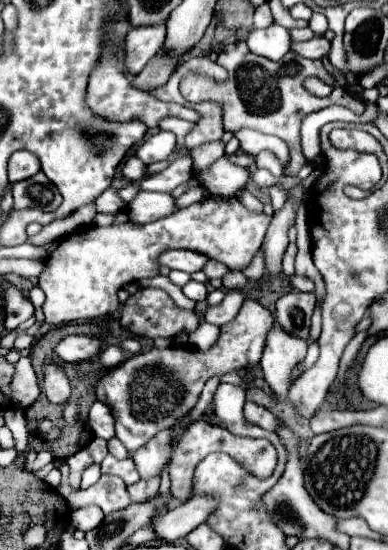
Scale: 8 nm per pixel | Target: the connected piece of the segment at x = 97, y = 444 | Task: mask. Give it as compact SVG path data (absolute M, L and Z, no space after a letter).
M94 438L94 440L86 446L86 450L90 452L90 456L92 456L92 460L94 460L96 464L100 464L100 462L104 460L104 456L108 454L106 442L104 442L104 440L100 440L100 438Z

